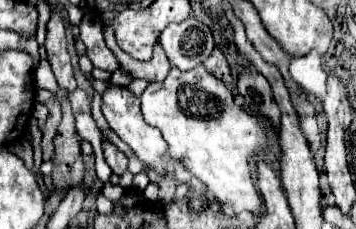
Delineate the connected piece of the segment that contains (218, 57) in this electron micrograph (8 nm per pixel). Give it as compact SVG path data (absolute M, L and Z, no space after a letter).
M216 46L214 52L210 54L210 58L204 60L204 66L210 74L214 74L216 78L220 78L224 84L228 84L232 80L232 74L230 74L230 66L228 66L228 60L226 56L222 54L222 50Z

